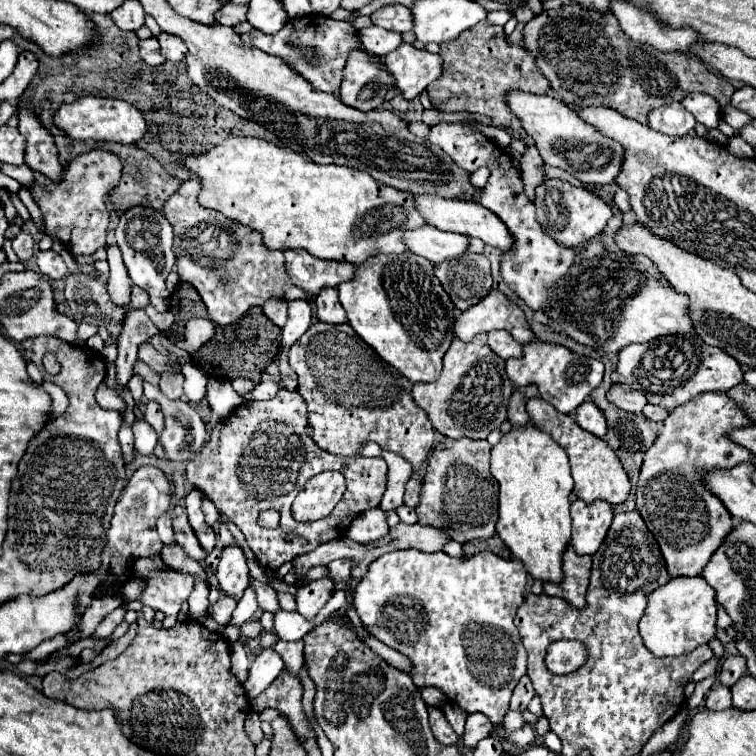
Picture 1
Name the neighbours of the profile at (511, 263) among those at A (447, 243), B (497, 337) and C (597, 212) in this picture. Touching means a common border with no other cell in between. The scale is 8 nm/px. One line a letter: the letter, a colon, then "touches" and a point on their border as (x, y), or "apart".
A: apart
B: apart
C: touches (547, 233)

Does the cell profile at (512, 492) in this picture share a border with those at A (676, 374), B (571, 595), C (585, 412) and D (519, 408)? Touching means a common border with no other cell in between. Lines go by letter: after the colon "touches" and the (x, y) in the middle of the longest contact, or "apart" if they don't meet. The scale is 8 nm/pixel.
A: apart
B: touches (561, 567)
C: apart
D: touches (521, 425)

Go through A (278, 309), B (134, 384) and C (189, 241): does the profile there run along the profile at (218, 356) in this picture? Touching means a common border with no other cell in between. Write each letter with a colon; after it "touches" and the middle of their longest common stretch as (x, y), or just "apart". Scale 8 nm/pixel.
A: touches (269, 318)
B: apart
C: touches (239, 317)

